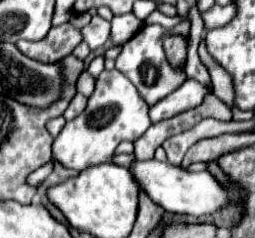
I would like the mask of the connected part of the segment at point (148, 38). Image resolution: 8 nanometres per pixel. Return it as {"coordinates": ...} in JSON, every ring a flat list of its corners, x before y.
{"coordinates":[[181,21,179,25,175,25,173,29,165,29,161,25,145,25,141,27,123,47,121,47,121,55,115,61,115,69,121,71,123,75,127,75,127,79,137,87,137,91,141,93,141,97,149,103,155,105,157,101,161,101,165,95,169,95,171,91,179,89,181,83,187,79,185,69,181,67,171,67,171,63,167,63,167,55,163,51,163,35,189,35,189,21]]}

